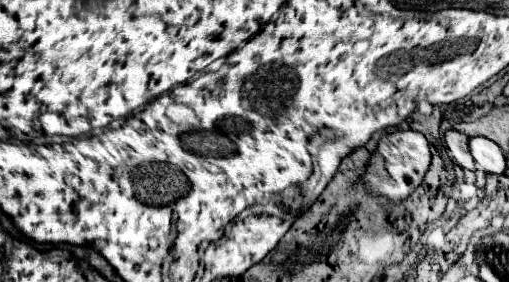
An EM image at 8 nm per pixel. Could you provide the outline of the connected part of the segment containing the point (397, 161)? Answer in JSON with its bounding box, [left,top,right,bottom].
[363,130,431,200]

